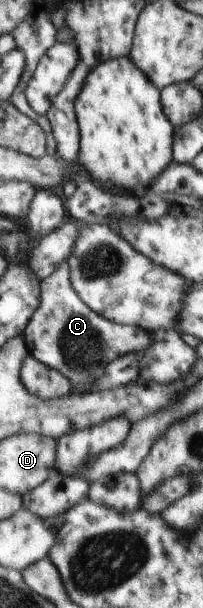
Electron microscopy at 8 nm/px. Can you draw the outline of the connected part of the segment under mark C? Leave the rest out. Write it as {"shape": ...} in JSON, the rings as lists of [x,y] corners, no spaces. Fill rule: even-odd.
{"shape":[[[67,262],[58,267],[53,275],[43,280],[42,287],[42,303],[34,314],[34,318],[27,325],[27,330],[23,336],[27,349],[31,356],[34,356],[41,363],[45,363],[48,367],[62,372],[71,383],[77,383],[79,387],[93,387],[97,383],[97,378],[105,373],[107,363],[119,359],[121,355],[136,352],[140,354],[141,351],[147,351],[147,347],[151,347],[151,343],[154,342],[152,333],[146,331],[145,328],[123,326],[93,311],[74,287],[71,267]]]}

